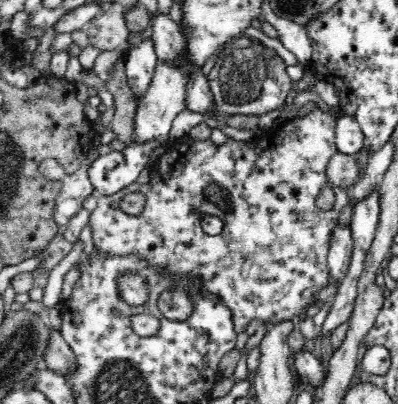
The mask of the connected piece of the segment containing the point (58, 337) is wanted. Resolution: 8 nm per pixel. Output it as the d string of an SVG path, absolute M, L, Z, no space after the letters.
M49 326L48 341L49 343L43 357L45 368L61 375L70 373L76 367L74 352L70 350L68 343L61 334L61 330Z

